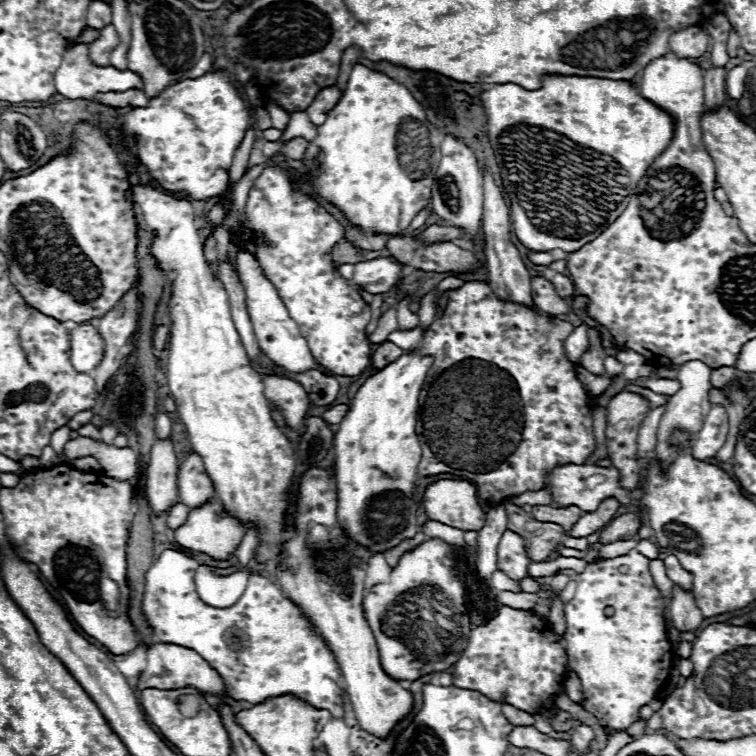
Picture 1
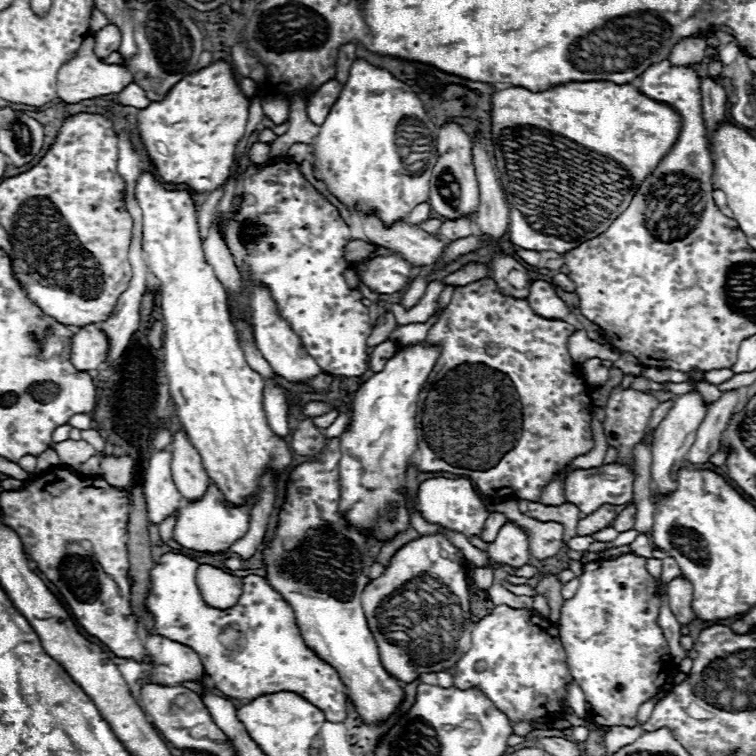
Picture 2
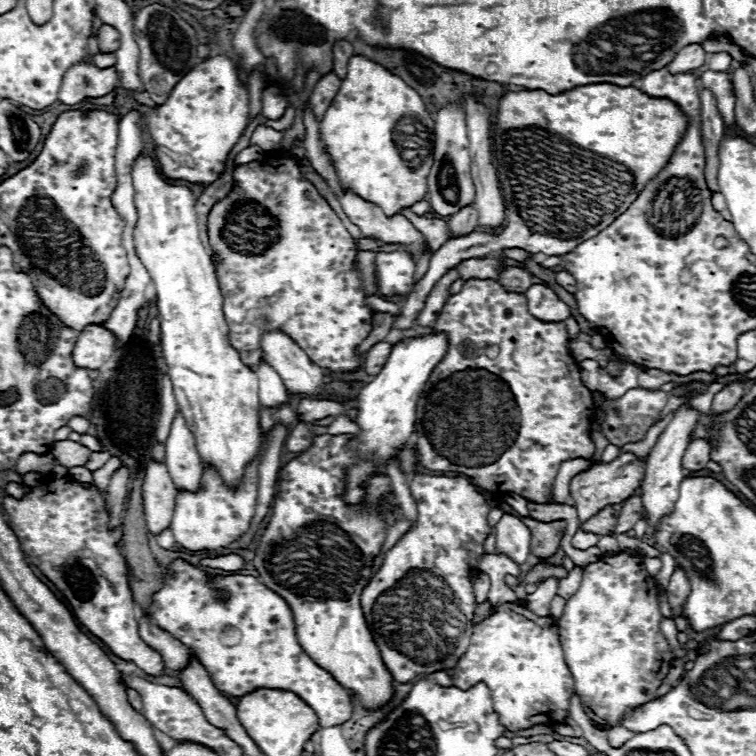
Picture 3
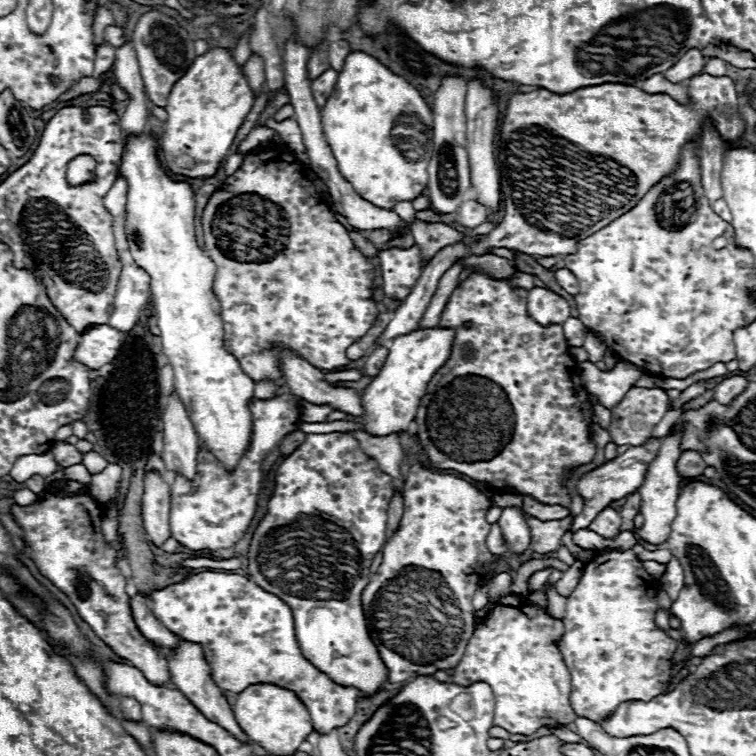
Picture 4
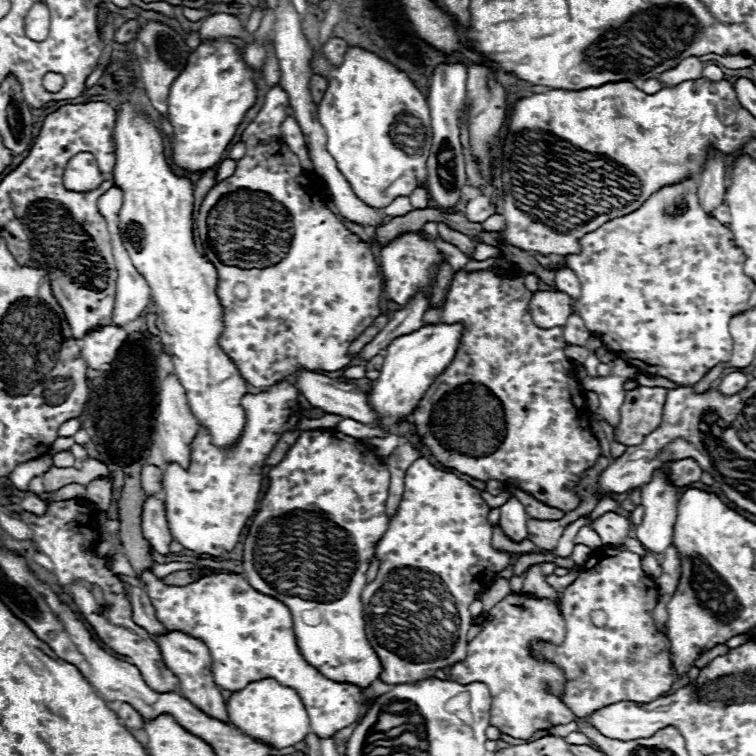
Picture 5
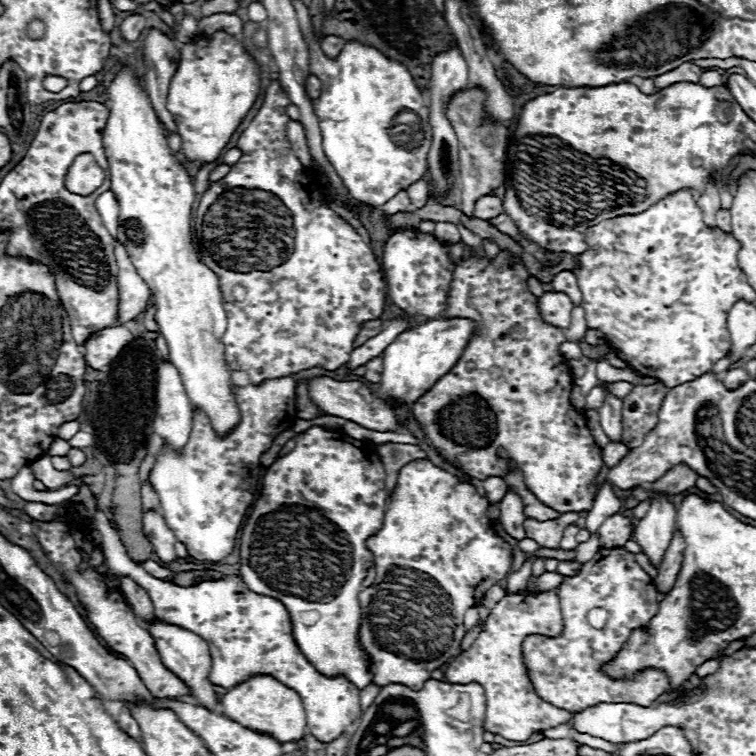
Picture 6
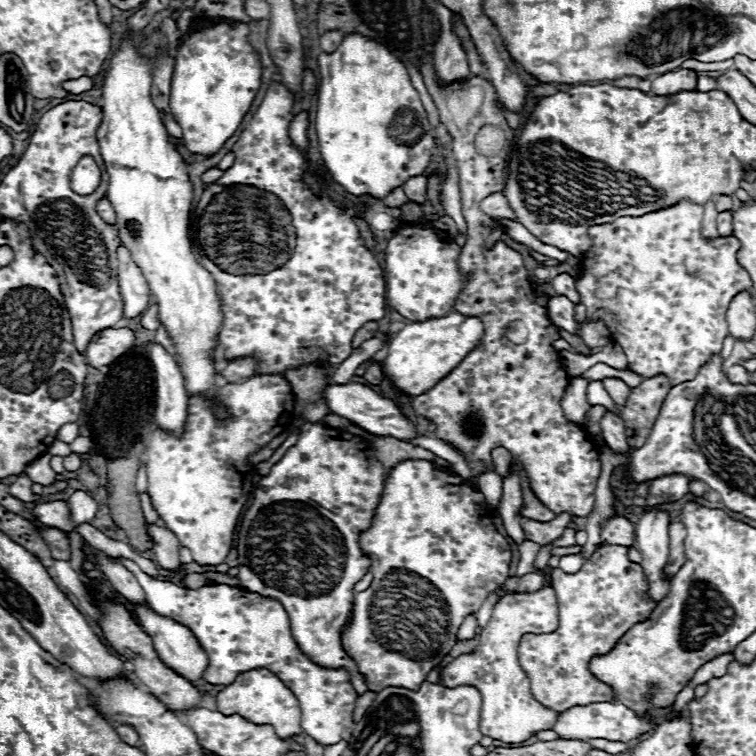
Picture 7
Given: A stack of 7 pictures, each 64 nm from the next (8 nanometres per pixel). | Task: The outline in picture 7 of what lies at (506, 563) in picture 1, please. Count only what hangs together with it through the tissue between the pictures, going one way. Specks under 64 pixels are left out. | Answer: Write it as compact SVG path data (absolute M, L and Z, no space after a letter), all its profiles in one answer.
M512 472L506 478L502 478L502 500L498 504L498 514L500 514L502 522L504 522L504 528L506 528L508 536L516 544L522 544L526 540L524 538L524 530L520 526L520 522L522 522L520 508L522 508L520 476Z

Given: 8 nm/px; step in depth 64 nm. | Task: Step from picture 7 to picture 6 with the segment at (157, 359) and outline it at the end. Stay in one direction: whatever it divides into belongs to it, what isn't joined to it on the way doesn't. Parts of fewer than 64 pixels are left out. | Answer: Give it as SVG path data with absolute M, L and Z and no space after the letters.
M172 362L158 364L154 432L174 448L182 448L192 428L192 404Z

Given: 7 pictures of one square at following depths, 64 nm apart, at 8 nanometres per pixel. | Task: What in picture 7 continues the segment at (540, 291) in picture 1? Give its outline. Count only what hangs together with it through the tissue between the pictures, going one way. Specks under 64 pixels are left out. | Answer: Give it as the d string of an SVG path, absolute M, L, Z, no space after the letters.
M562 296L550 298L546 310L548 310L548 318L558 328L564 328L570 334L576 334L578 332L578 324L574 320L574 304L568 298L562 298Z

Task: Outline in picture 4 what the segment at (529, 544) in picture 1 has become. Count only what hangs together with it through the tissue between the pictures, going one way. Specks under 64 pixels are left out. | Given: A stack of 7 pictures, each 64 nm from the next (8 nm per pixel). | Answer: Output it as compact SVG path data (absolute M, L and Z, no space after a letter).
M566 516L562 520L542 522L538 518L528 518L530 528L530 548L534 552L554 552L560 546L560 538L566 534L568 526L572 524L572 518Z

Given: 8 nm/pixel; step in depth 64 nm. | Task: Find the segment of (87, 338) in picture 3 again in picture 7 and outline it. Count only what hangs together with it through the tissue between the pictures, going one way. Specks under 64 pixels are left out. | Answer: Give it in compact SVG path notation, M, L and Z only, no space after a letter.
M130 328L100 330L86 348L86 362L94 368L112 364L130 348L134 348L134 344L136 344L136 336Z

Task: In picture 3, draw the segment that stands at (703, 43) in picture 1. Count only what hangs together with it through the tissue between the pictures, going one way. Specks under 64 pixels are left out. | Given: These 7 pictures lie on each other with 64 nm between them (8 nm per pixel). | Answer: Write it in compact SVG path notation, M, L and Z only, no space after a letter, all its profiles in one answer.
M690 44L678 52L674 62L670 62L668 72L670 74L688 74L692 70L698 70L706 62L706 52L698 44Z

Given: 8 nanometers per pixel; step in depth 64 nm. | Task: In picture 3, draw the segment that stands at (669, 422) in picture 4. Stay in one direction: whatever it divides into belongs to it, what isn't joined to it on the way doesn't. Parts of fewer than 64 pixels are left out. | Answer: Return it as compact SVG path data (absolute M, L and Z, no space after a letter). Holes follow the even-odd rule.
M710 384L710 388L708 388L704 394L696 394L696 396L692 396L690 402L688 402L690 408L694 408L694 410L698 410L698 412L708 412L710 406L712 406L712 398L714 398L714 394L720 392L722 386L724 386L724 384ZM673 412L667 414L662 420L656 422L656 424L648 430L646 436L644 436L640 442L626 444L621 448L621 451L632 452L641 460L646 460L649 456L650 450L655 445L658 437L665 430L666 424L669 423L673 415Z

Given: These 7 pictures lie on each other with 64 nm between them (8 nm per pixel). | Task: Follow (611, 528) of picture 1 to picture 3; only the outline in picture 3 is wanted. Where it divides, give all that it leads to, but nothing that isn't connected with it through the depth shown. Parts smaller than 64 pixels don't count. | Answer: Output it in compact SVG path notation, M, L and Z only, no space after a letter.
M630 496L624 502L624 506L622 506L620 514L618 514L618 526L614 528L614 532L622 534L622 532L632 530L632 526L640 518L640 512L642 512L642 500L640 500L640 496Z

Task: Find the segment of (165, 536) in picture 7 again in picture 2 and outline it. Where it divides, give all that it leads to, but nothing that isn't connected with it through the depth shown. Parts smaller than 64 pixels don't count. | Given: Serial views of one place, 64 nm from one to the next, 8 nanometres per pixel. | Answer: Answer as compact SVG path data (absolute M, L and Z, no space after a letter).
M170 450L154 452L150 456L146 474L144 474L144 498L146 498L146 512L150 524L162 524L168 516L172 516L182 502L180 492L172 482L170 472Z

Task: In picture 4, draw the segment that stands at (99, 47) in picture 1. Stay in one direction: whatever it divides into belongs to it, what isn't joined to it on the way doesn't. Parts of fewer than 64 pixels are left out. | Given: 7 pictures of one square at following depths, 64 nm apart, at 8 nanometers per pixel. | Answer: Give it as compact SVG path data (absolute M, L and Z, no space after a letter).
M108 26L108 28L104 30L104 36L106 36L106 40L108 40L112 46L116 46L116 48L126 42L126 36L124 36L122 28L116 28L116 26Z

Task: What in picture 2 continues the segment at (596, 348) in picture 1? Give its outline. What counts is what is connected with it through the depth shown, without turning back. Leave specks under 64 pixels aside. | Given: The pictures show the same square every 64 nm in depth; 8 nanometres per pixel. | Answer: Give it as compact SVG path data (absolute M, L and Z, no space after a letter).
M590 358L582 364L582 372L584 372L584 380L590 386L604 386L608 382L608 370L600 364L600 358Z

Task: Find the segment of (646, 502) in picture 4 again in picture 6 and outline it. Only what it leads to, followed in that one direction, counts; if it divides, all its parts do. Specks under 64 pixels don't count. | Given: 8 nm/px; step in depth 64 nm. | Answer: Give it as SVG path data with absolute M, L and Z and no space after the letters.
M658 496L652 500L648 514L634 526L632 538L638 542L652 566L660 566L660 562L664 560L674 532L674 516L676 510L670 504L668 496Z

